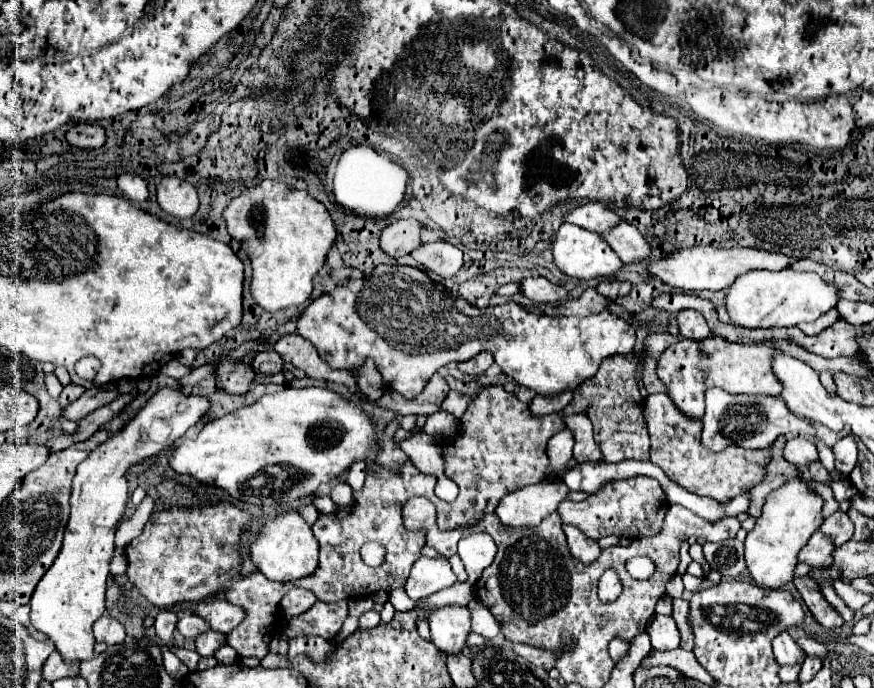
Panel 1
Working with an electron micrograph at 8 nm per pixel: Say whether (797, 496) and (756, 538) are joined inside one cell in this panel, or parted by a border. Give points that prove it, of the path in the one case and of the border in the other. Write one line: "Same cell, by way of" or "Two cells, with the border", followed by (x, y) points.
Same cell, by way of (778, 521)

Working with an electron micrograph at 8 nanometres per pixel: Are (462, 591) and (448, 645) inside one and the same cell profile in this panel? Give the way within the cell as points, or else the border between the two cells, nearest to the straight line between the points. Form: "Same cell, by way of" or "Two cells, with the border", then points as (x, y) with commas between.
Two cells, with the border (427, 611), (435, 607), (442, 607), (447, 605), (467, 606)

